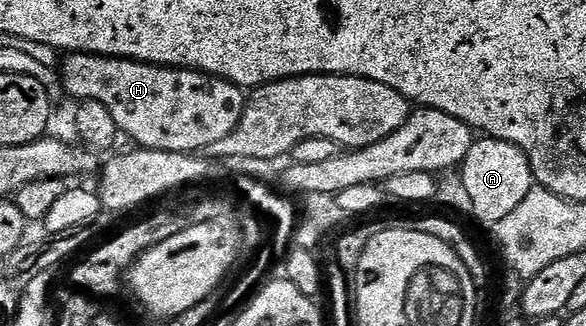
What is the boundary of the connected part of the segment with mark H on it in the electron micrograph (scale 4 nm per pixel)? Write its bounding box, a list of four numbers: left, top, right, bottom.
[61,54,245,152]

